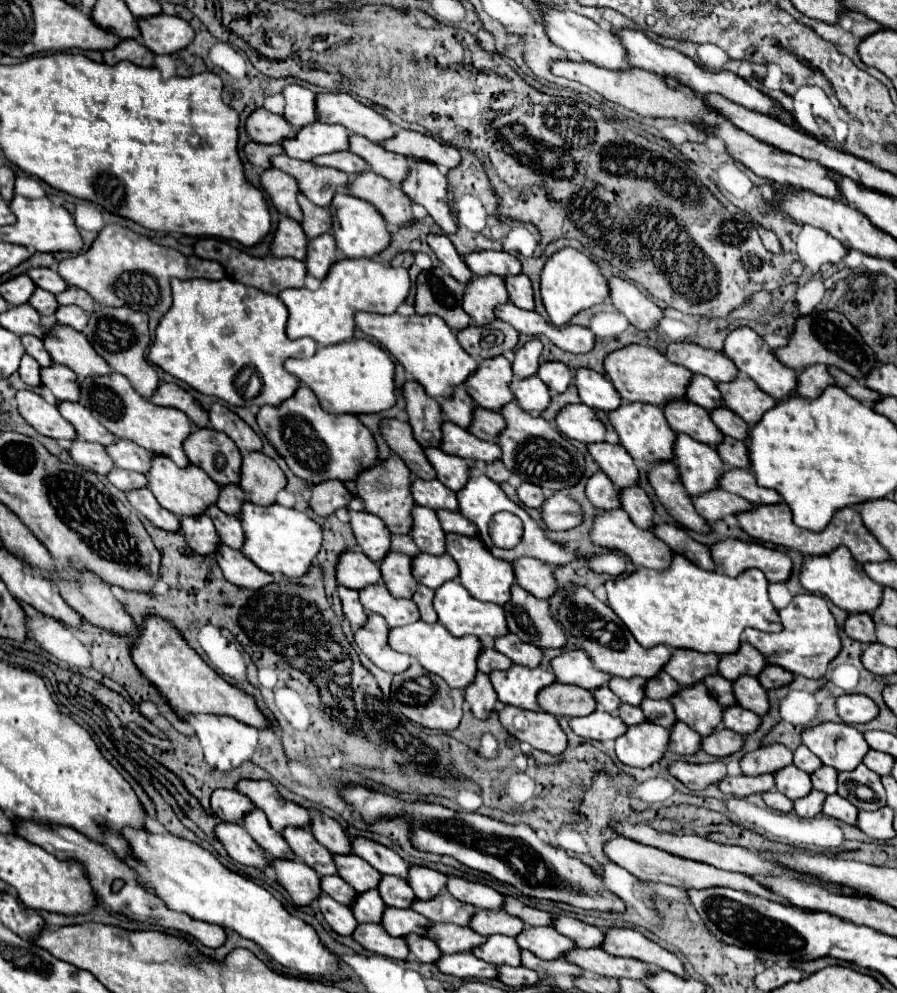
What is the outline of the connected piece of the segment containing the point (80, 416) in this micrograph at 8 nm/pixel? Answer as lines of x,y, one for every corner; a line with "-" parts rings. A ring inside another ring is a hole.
62,402
62,404
58,404
58,410
76,428
80,440
98,442
102,446
110,446
110,444
114,444
118,440
82,404
78,404
78,402

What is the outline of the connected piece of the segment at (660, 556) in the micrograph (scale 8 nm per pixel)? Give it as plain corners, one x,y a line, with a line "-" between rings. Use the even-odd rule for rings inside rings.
622,508
600,512
594,518
594,528
592,528
590,536
592,536
594,544
598,544
598,546
624,552
624,556
628,556
634,566
644,566
644,568
652,568
652,570
666,570
672,562
672,556
674,556
672,548
668,544
664,544
660,538
656,538
652,530
640,530
638,526
634,526
630,516

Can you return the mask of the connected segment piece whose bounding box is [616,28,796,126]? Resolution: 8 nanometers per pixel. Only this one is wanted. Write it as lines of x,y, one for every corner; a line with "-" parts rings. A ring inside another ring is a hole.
622,28
622,30
616,32
616,36
618,36
622,48
626,50
626,58
628,58
628,62
630,62
632,66
646,68
646,70
650,70
650,72
658,72
660,76
666,76
666,78
676,78
676,80
680,80
682,84
686,84
688,88
692,88
694,92
698,92
698,94
706,94
706,92
722,94
722,96
726,96
726,98
730,98
730,100
742,104
742,106
746,106
746,108
750,108
750,110
756,110
756,112
762,112
762,114
774,114
774,118
778,118
778,120
790,120
792,126
796,126
796,124
794,124
794,118
792,118
788,112
782,112
782,108
778,108
772,98
768,98
768,96
762,94
760,90
752,88
752,86
750,86
744,78
740,78
738,74
732,74
732,72
708,72
708,70
700,68
690,56
682,54
680,50
676,50
676,48
664,48
664,46
660,46
658,42
650,40
644,32
634,30
634,28

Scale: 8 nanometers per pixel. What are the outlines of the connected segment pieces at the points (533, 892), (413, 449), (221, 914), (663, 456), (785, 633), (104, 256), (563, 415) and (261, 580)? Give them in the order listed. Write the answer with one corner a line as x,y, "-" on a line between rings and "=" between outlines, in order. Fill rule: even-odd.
358,784
342,786
340,798
350,806
352,812
358,812
360,820
366,824
406,818
410,822
410,842
416,850
452,856
470,870
484,872
498,882
512,884
524,896
566,902
582,910
616,914
626,912
626,904
600,882
594,868
582,864
574,856
568,856
562,848
544,844
528,824
506,824
478,812
450,810
426,800
406,802
398,796
390,796
=
394,418
382,420
380,432
382,432
386,444
392,448
392,452
396,452
406,462
406,466
412,470
412,474
416,478
422,478
422,480
436,478
434,466
426,460
422,446
414,440
412,428
408,422
400,422
=
126,828
122,836
126,836
126,842
132,846
132,868
138,872
138,882
162,898
170,910
186,912
196,920
222,928
232,928
242,938
262,946
276,962
300,974
328,974
336,970
336,956
322,946
312,926
292,916
270,892
228,870
202,846
170,832
152,834
144,828
=
628,404
628,406
620,406
618,410
608,414
612,426
616,428
616,432
620,434
622,446
628,450
628,454
634,460
646,462
646,464
654,464
654,462
672,462
674,460
674,440
676,434
674,430
666,424
666,418
662,416
662,408
660,406
650,406
650,404
=
800,594
800,596
794,596
792,602
786,608
782,608
778,614
784,624
782,632
766,634
754,628
746,628
744,640
752,644
756,650
760,650
770,664
778,664
780,668
786,668
794,676
804,676
812,680
824,678
828,664
842,650
838,626
832,612
828,610
826,600
814,594
=
110,224
104,226
100,236
94,240
88,252
80,252
78,256
66,258
58,264
58,274
68,282
68,286
80,288
88,292
98,304
110,308
134,308
142,312
158,310
166,314
172,306
170,278
176,276
180,280
204,278
204,280
222,280
226,276
224,268
218,262
202,260
202,258
186,258
172,248
158,246
148,238
134,234
132,230
=
586,404
566,406
554,420
554,426
568,438
578,440
582,444
604,442
606,426
600,422
596,412
=
224,544
218,546
216,560
224,572
224,578
240,588
258,590
266,584
276,582
276,578
272,574
262,572
256,564
250,564
250,560
246,560
246,556
242,556
240,550
232,550

